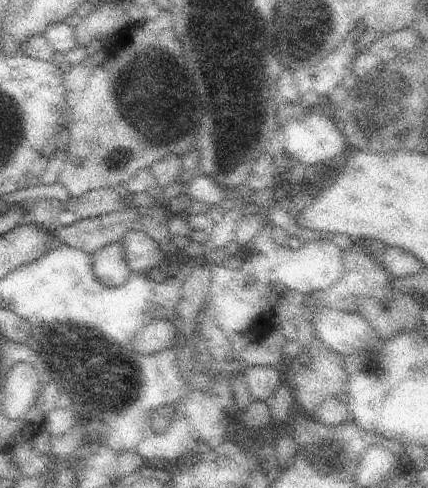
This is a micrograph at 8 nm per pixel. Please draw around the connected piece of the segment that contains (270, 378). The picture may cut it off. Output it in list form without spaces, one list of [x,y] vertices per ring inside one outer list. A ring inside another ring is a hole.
[[[242,367],[240,377],[244,379],[246,389],[250,391],[252,399],[258,399],[264,403],[270,397],[274,397],[274,393],[278,391],[278,387],[284,381],[284,375],[280,375],[272,367]]]

